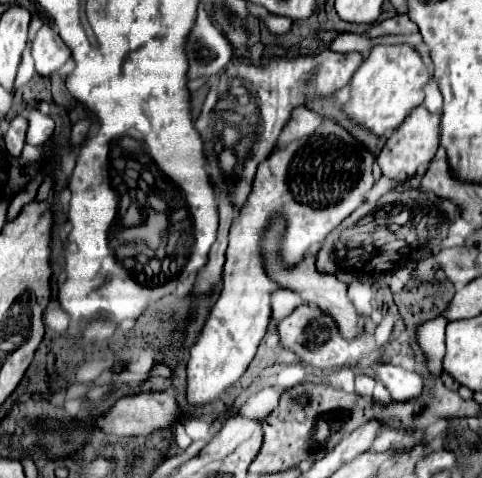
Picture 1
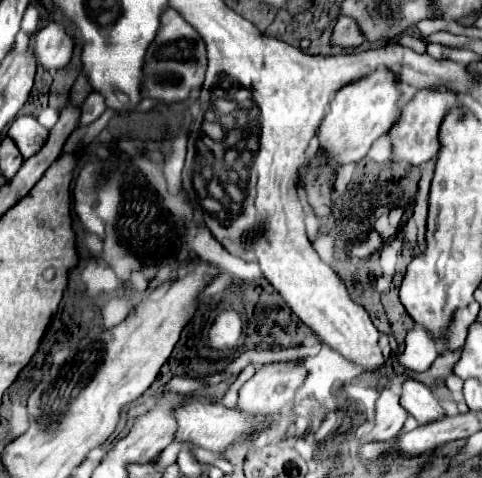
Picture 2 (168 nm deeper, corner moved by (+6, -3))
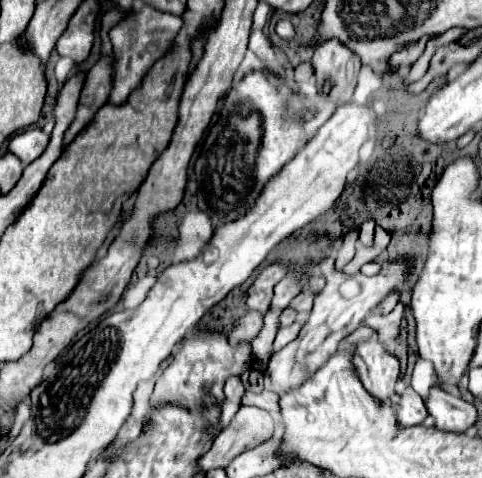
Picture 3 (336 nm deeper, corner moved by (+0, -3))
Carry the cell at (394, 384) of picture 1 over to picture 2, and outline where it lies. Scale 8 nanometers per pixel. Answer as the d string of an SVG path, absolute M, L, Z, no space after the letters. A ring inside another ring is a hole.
M407 380L401 388L401 406L419 422L419 424L427 424L433 422L441 416L445 416L443 408L439 406L437 398L433 396L433 392L417 382L417 380Z

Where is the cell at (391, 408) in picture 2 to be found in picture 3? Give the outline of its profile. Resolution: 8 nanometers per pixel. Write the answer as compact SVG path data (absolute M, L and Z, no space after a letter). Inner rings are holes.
M407 386L407 390L401 394L397 418L403 426L417 426L417 424L423 424L423 420L427 418L425 402L411 386Z

